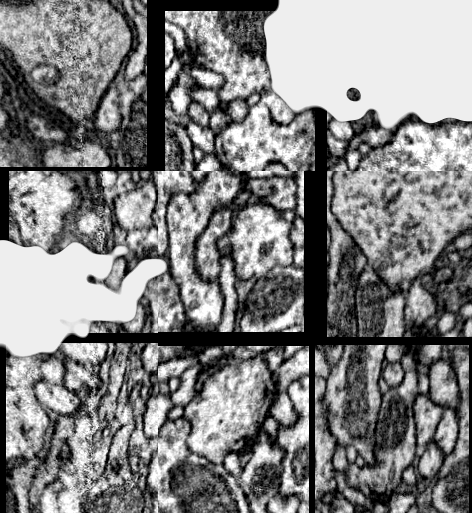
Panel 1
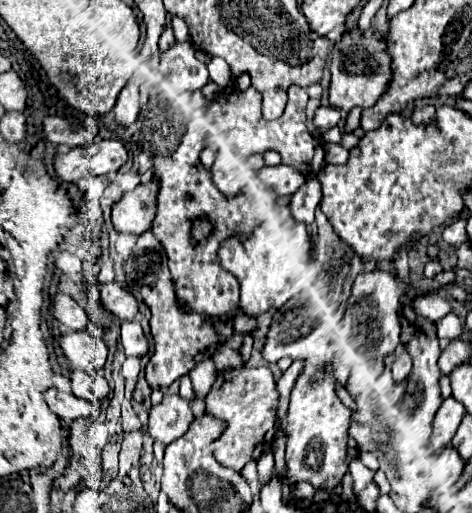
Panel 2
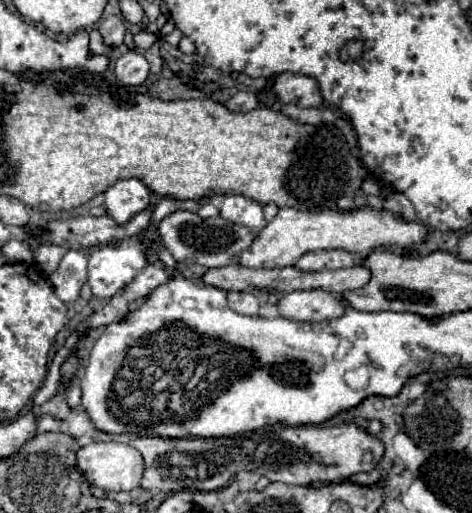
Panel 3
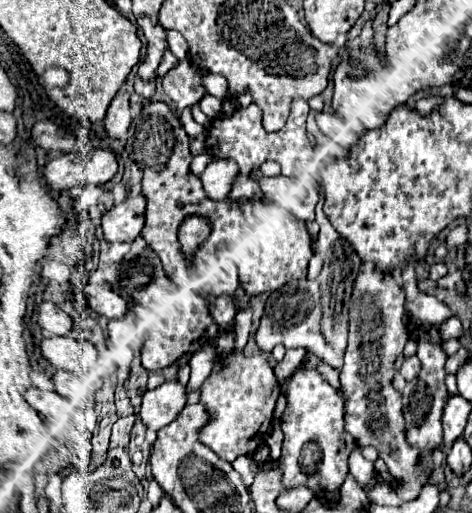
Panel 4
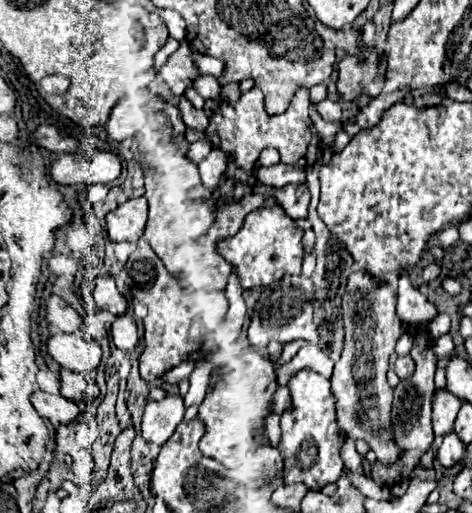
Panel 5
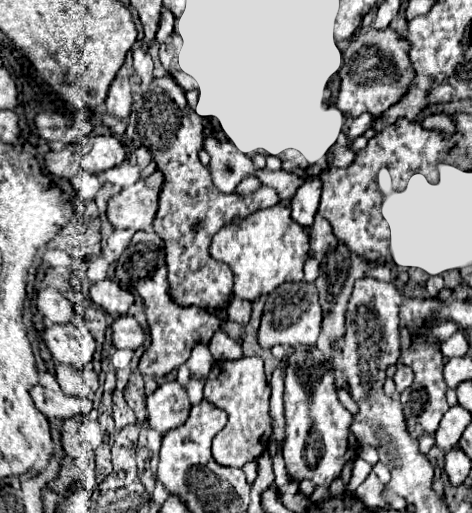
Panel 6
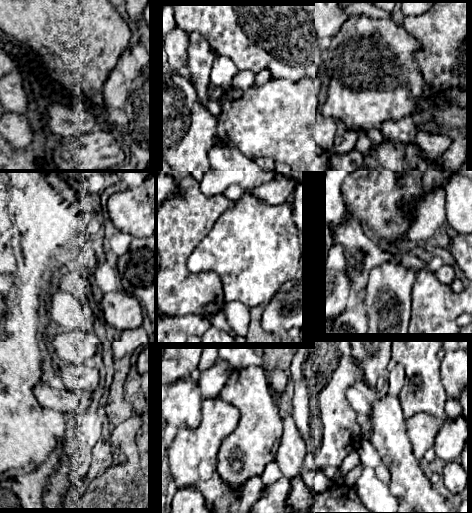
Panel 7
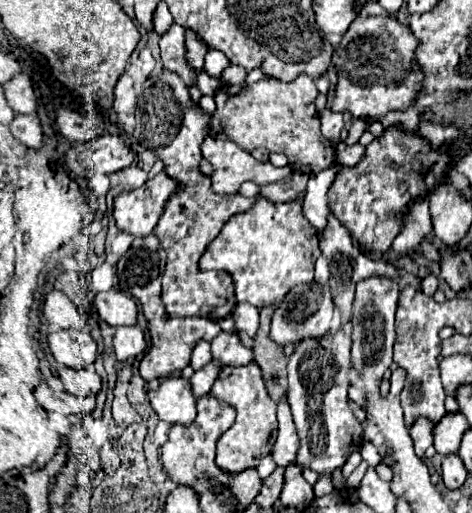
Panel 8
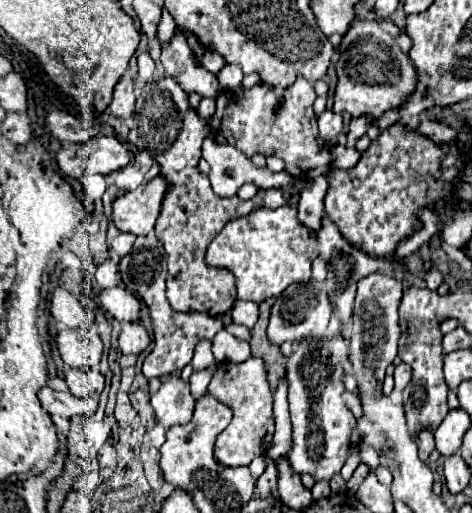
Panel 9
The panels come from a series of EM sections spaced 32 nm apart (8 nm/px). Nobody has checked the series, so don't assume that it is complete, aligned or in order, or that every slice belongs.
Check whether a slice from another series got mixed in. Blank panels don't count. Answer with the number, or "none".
3

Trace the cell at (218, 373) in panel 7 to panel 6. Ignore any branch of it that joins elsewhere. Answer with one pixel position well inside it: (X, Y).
(194, 390)

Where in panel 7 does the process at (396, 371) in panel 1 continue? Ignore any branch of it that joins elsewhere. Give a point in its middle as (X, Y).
(397, 376)

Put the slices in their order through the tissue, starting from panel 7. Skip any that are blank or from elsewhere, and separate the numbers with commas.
7, 8, 9, 6, 2, 4, 5, 1

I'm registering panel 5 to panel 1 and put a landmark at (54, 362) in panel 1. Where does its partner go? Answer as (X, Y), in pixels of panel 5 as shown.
(47, 372)

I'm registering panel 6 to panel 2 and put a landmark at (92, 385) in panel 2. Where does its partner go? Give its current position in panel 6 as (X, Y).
(78, 380)

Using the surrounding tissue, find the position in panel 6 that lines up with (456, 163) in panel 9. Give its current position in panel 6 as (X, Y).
(458, 160)

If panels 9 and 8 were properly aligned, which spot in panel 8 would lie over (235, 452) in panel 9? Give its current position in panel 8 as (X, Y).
(238, 453)

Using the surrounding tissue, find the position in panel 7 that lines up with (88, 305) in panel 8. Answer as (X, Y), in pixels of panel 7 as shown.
(92, 305)

